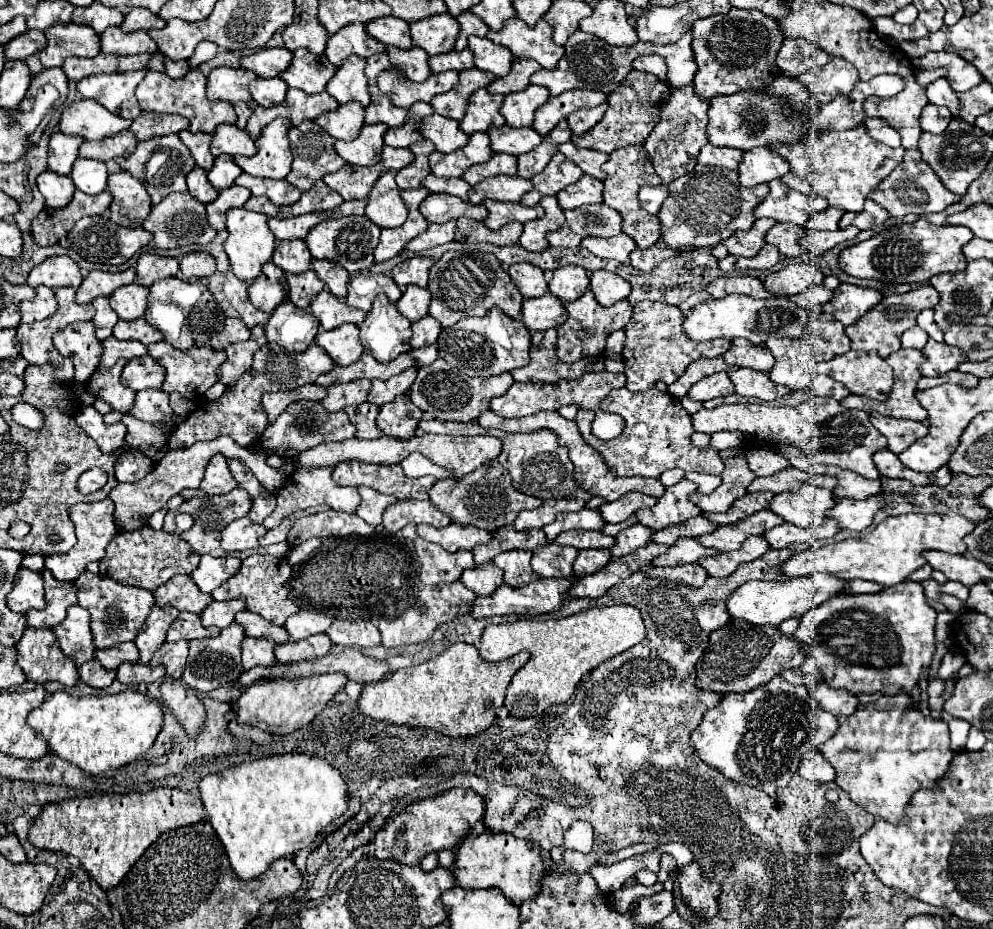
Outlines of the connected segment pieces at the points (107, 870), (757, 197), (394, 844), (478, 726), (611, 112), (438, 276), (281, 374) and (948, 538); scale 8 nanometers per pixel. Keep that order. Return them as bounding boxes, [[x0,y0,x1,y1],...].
[[28,788,206,890],[658,164,768,250],[374,788,486,866],[358,644,530,737],[572,70,672,152],[428,252,524,328],[168,342,334,448],[780,512,974,586]]

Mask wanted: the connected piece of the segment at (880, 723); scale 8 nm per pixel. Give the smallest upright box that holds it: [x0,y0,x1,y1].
[820,692,954,822]

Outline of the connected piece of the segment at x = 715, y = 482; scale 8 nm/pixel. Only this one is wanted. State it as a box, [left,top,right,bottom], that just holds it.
[686,472,721,494]

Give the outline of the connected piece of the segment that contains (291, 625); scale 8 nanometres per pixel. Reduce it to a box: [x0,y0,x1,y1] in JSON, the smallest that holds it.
[284,610,332,640]

